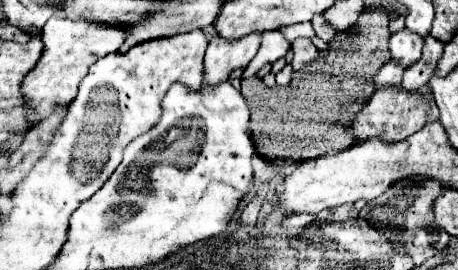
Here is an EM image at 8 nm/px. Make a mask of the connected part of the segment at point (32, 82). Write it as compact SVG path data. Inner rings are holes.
M50 17L42 29L42 43L42 57L20 83L20 93L26 101L24 119L30 127L50 117L56 107L68 107L74 101L78 93L78 83L88 73L90 65L120 49L120 45L124 43L124 29L116 29L116 25L88 25L88 21Z

